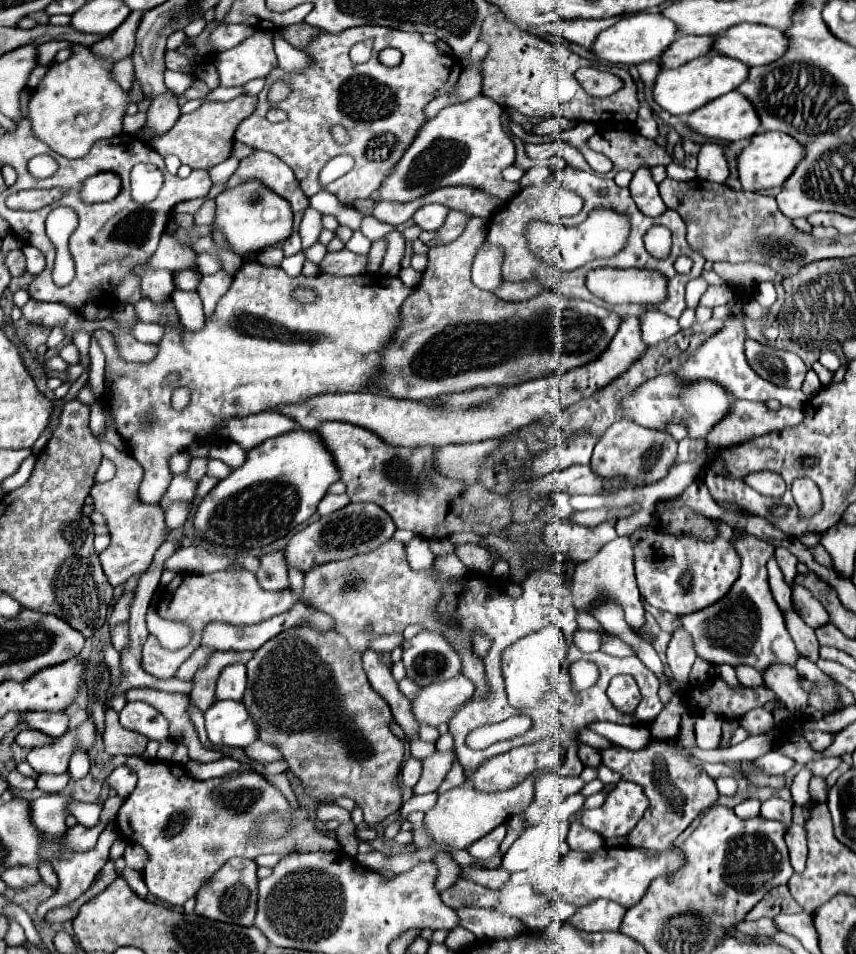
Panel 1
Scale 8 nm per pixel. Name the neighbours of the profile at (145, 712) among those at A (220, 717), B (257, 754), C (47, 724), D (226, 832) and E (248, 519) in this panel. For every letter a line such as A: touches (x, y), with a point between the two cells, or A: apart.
A: apart
B: apart
C: apart
D: touches (163, 760)
E: apart

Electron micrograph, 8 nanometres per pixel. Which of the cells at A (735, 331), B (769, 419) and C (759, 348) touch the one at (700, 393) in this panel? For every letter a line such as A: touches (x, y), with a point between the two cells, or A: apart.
A: touches (704, 380)
B: touches (720, 418)
C: apart

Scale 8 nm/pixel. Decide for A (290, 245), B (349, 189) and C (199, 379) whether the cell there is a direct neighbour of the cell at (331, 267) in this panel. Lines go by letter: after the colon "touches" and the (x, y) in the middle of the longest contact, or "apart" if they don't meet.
A: apart
B: apart
C: touches (342, 276)

